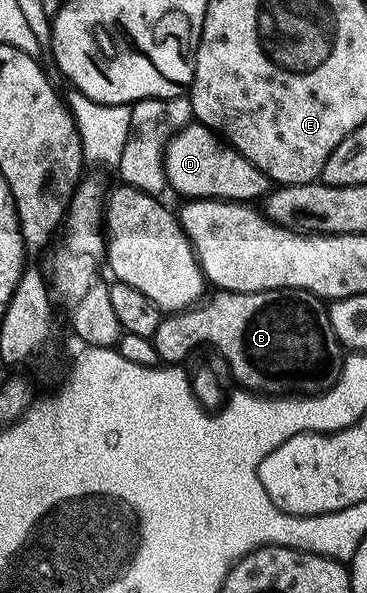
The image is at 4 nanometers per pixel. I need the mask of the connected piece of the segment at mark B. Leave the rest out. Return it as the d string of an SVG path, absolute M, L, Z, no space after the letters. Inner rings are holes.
M223 290L212 294L185 310L170 312L163 317L152 339L163 363L182 364L191 351L205 344L222 354L230 366L231 379L241 389L267 396L309 396L334 387L342 371L344 347L336 332L332 332L327 303L318 295L306 290Z

